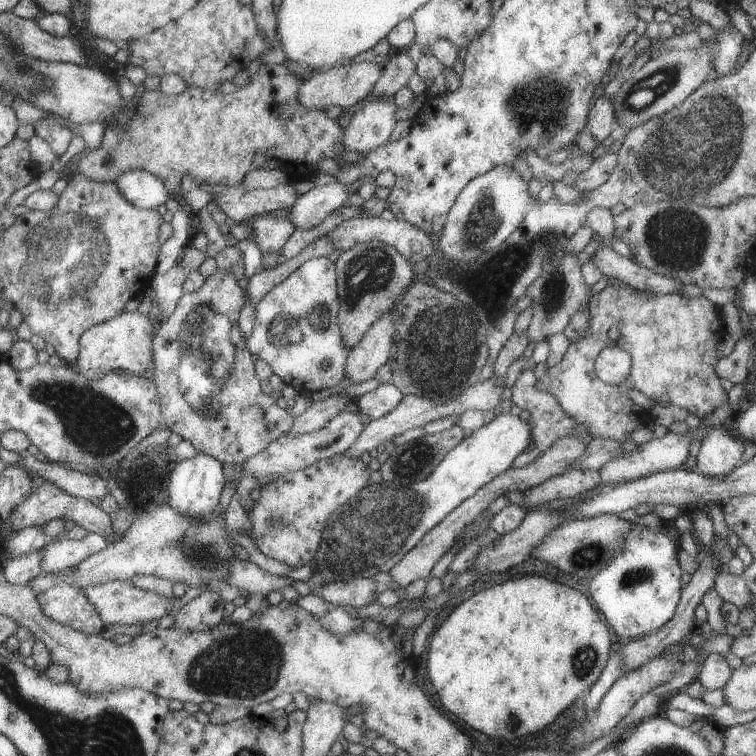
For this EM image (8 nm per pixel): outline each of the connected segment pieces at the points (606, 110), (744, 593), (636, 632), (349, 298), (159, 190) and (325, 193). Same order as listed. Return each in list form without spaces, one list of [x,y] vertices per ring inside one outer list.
[[[600,96],[589,109],[589,118],[585,121],[583,132],[590,134],[600,144],[609,136],[612,128],[615,127],[616,114],[612,107],[612,98]]]
[[[727,564],[721,565],[713,579],[713,586],[722,601],[734,604],[739,611],[749,602],[750,592],[741,575],[731,575],[727,572]]]
[[[647,518],[634,524],[624,539],[622,550],[604,569],[592,576],[587,588],[590,599],[600,608],[613,632],[621,638],[635,639],[656,631],[672,618],[677,600],[680,600],[681,568],[675,558],[679,544],[663,534],[664,528],[658,522],[650,522]]]
[[[381,241],[355,243],[351,248],[340,251],[336,267],[336,293],[339,297],[339,325],[345,346],[352,348],[365,334],[365,331],[391,310],[401,292],[413,280],[412,268],[407,259],[392,245]]]
[[[133,169],[124,172],[115,182],[122,195],[140,209],[154,210],[172,197],[161,180],[147,171]]]
[[[339,181],[335,184],[315,185],[295,199],[285,219],[297,230],[315,228],[325,216],[341,207],[351,194]]]

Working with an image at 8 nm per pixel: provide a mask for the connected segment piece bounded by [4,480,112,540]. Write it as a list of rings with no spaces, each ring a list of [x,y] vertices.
[[[43,481],[41,485],[33,490],[22,505],[19,505],[14,511],[14,518],[9,520],[9,528],[5,530],[4,535],[13,535],[25,527],[44,525],[51,519],[62,518],[65,522],[71,520],[77,527],[84,528],[87,533],[98,534],[102,539],[108,540],[111,537],[112,526],[110,515],[103,512],[98,506],[91,503],[89,499],[83,497],[74,497],[67,494],[64,490],[57,488],[50,482]]]

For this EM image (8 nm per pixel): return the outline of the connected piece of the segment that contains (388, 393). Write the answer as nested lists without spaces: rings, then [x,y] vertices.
[[[390,382],[381,383],[374,390],[361,395],[354,400],[353,408],[358,413],[367,414],[370,419],[378,419],[387,414],[403,395]]]

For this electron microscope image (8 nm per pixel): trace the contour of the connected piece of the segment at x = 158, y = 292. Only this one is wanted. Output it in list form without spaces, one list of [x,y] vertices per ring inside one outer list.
[[[178,257],[171,268],[163,274],[154,276],[153,282],[150,284],[159,306],[159,312],[155,319],[158,324],[173,312],[176,300],[183,294],[182,284],[186,274],[183,267],[179,265],[180,261],[181,257]]]

